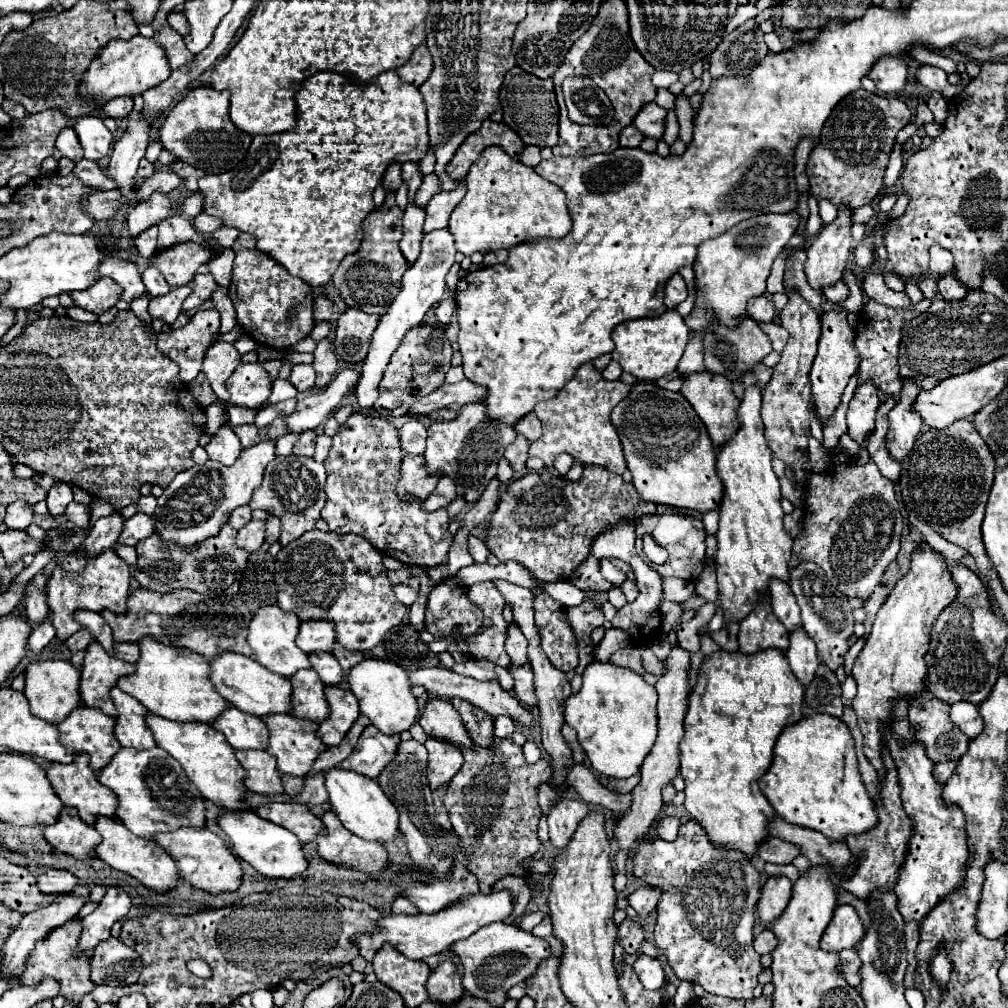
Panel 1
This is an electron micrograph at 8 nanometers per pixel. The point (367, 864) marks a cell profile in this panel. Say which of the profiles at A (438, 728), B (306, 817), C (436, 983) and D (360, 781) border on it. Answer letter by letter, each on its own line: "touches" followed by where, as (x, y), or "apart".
A: apart
B: touches (322, 828)
C: apart
D: touches (352, 832)

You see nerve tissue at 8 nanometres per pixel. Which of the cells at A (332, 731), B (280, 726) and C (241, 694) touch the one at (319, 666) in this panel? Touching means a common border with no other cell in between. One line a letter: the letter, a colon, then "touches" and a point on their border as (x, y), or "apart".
A: touches (334, 684)
B: apart
C: apart

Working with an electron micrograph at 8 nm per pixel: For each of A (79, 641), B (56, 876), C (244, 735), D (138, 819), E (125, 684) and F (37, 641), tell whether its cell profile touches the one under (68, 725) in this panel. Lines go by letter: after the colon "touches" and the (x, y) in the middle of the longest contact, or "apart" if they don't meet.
A: apart
B: apart
C: apart
D: touches (108, 761)
E: apart
F: apart

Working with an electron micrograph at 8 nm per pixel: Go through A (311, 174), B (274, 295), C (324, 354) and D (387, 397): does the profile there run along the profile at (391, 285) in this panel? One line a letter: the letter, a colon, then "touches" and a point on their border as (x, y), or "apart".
A: touches (357, 249)
B: apart
C: apart
D: apart

